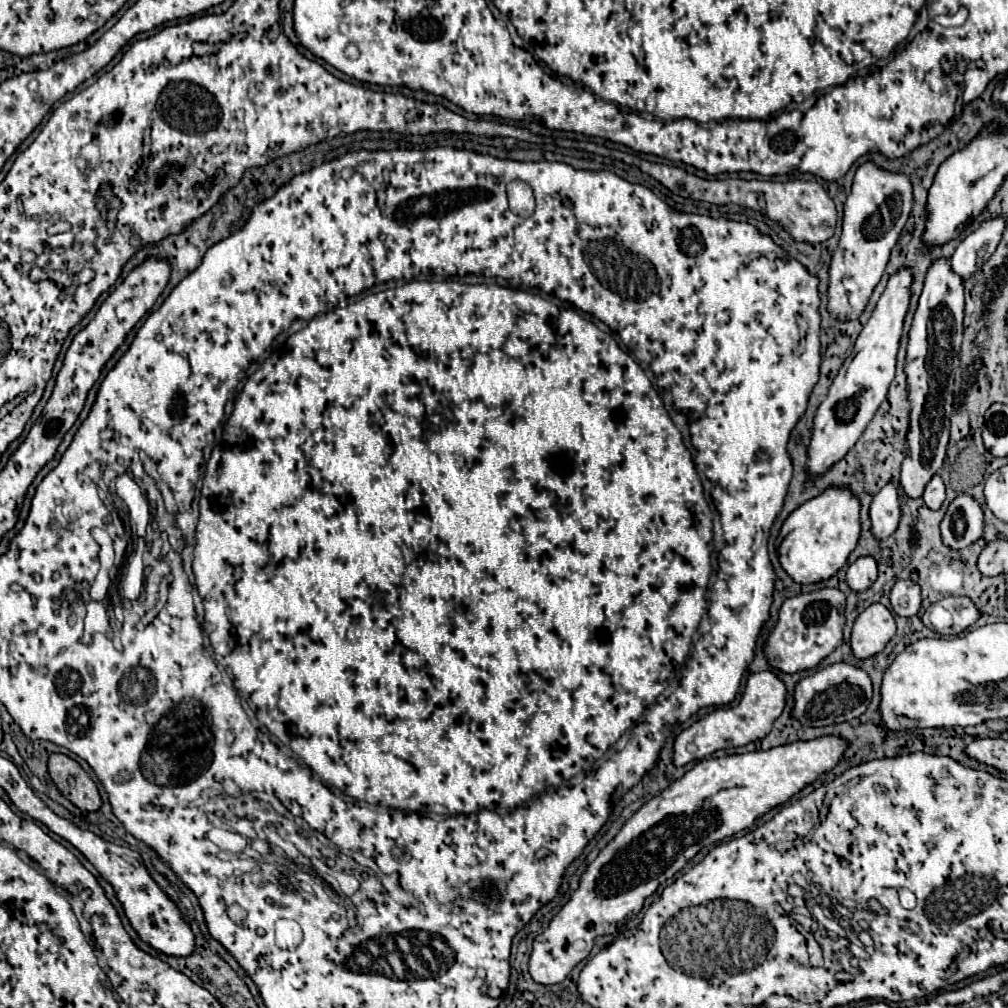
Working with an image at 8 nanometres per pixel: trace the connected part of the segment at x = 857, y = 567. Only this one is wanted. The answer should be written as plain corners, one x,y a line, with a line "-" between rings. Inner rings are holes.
870,555
866,557
858,557
850,567
848,567
848,573
846,573
846,583
850,585
850,589
854,591
866,591
874,579
878,575
878,563
876,559
870,559

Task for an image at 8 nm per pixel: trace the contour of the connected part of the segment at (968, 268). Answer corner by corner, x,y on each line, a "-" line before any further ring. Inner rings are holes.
986,219
974,233
962,239
958,249
954,251
950,265
962,281
968,281
996,251
998,241
1004,233
1004,219

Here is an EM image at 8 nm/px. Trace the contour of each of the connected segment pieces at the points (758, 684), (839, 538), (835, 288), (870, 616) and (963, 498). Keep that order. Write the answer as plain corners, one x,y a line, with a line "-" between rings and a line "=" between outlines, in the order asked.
762,671
762,673
752,673
746,681
744,697
736,707
722,707
712,711
708,717
696,721
692,727
684,729
676,741
674,741
674,765
682,767
690,761
700,761
720,749
730,749
730,747
742,747
746,743
764,739
778,715
784,711
786,705
786,685
784,681
774,675
772,671
=
826,487
820,495
808,499
798,509
794,509
788,519
782,523
780,535
778,535
778,559
786,573
802,585
810,585
822,579
832,577
848,559
852,549
856,547
860,537
860,499
850,491
850,487
=
866,161
856,169
852,193
844,203
842,237
830,263
828,309
838,319
856,319
866,309
866,303
884,273
890,251
906,225
912,201
912,183
904,173
880,169
872,161
=
874,603
858,615
852,627
852,651
858,659
872,657
884,649
894,633
896,623
892,613
882,603
=
958,495
942,519
942,539
952,549
972,545
984,533
984,513
980,503
970,495

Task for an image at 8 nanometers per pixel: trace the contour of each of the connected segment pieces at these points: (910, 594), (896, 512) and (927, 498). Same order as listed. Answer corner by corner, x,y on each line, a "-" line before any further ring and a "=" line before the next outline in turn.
896,581
890,591
890,601
900,617
914,617
920,609
920,587
914,581
=
894,481
886,483
876,495
870,505
870,519
872,519
872,533
878,539
890,537
898,523
900,523
900,499
898,499
898,487
=
936,473
936,475
928,481
928,485
924,487
922,499
924,499
924,503
926,503
930,509
940,509
942,501
946,499
946,495
944,495
944,483
942,483
942,477
940,477
938,473

